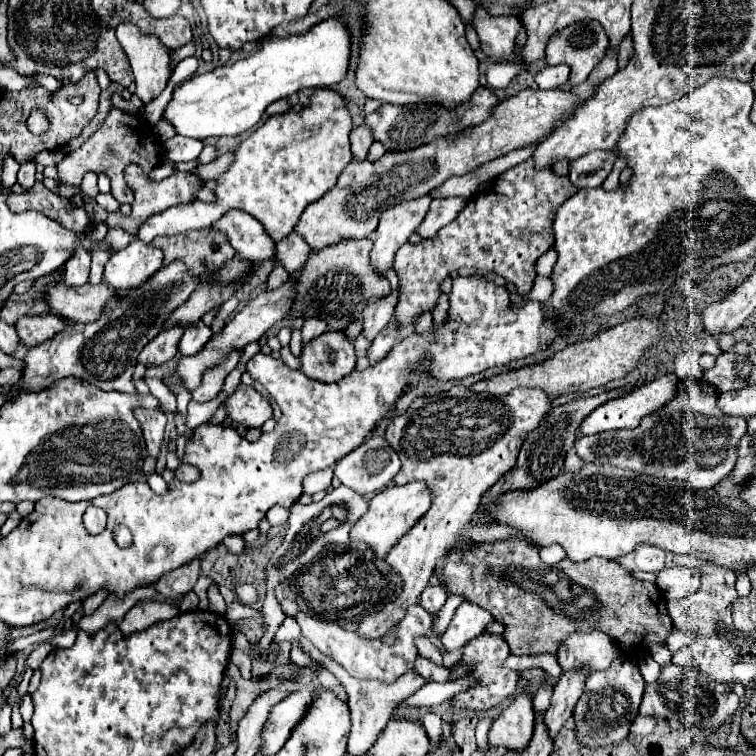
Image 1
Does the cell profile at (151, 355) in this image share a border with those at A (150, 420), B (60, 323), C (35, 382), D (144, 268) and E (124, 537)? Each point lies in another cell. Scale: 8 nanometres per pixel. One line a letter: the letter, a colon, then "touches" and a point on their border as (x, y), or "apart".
A: apart
B: apart
C: touches (146, 345)
D: apart
E: apart

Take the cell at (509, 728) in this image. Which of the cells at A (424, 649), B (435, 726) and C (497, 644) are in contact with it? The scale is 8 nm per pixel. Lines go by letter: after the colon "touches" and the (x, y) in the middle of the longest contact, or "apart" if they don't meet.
A: apart
B: apart
C: touches (513, 696)

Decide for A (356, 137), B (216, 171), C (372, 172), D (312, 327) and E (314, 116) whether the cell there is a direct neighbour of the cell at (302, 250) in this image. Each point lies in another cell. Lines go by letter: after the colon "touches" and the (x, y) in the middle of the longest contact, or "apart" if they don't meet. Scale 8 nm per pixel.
A: apart
B: apart
C: touches (303, 239)
D: apart
E: touches (285, 236)

